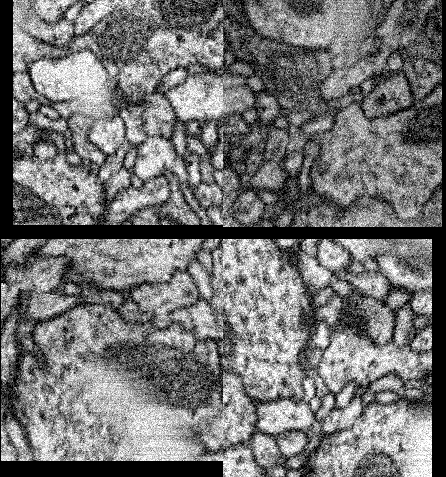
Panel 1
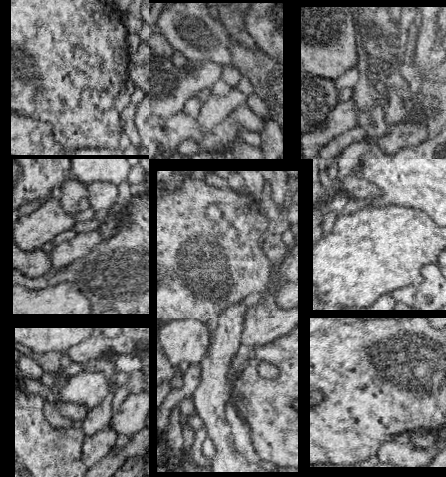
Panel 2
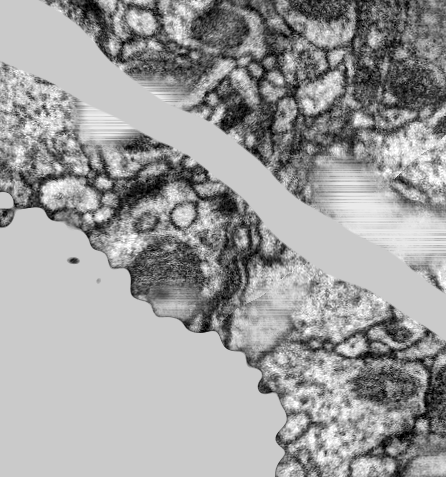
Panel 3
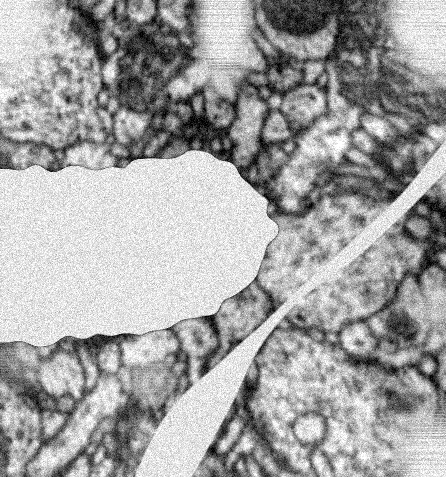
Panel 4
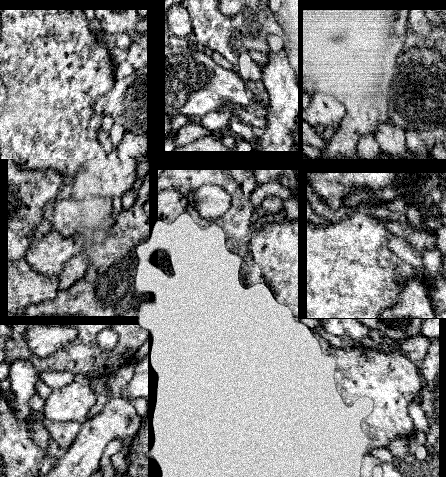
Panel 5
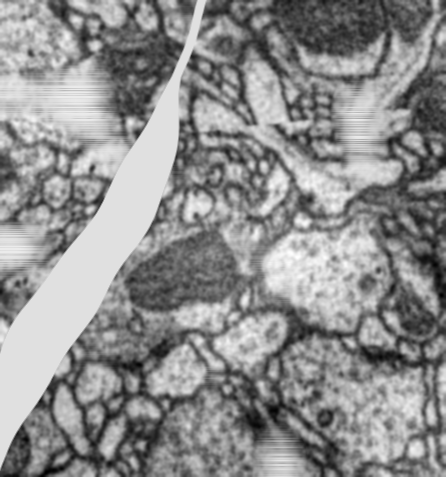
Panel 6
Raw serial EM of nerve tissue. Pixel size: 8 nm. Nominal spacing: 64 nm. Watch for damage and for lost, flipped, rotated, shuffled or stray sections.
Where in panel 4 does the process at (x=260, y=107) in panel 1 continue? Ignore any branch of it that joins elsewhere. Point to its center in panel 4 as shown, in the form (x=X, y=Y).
(x=277, y=132)

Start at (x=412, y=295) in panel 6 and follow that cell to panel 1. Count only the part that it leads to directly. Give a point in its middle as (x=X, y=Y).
(x=158, y=300)

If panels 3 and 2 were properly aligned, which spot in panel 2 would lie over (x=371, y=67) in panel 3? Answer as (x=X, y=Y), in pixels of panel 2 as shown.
(x=374, y=94)

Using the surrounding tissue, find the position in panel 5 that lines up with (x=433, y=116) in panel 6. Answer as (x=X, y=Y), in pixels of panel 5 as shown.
(x=405, y=106)

